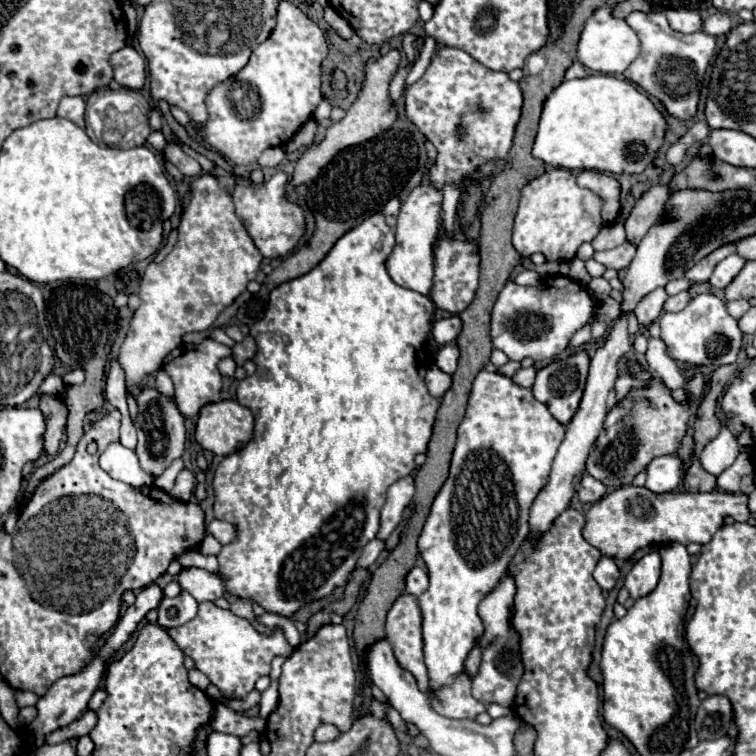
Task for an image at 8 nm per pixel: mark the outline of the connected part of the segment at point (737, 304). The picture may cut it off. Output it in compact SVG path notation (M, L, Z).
M734 300L734 302L728 302L728 312L738 320L740 316L744 316L744 312L748 312L750 304L748 300Z

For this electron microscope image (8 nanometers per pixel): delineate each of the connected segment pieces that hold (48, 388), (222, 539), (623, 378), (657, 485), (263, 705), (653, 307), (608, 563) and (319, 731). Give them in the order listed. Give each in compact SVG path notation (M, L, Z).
M50 374L38 388L38 394L62 394L62 392L66 392L66 388L68 388L68 384L64 384L64 380L60 376Z
M212 520L208 524L208 532L220 542L220 544L230 544L236 538L236 528L230 522L222 520Z
M620 372L615 382L616 400L620 404L620 400L624 400L632 388L642 386L642 383L634 376L630 376L626 372Z
M678 454L658 456L648 464L646 472L648 472L648 480L646 480L648 490L658 492L658 494L672 492L682 482L684 462Z
M276 658L272 662L272 672L270 672L270 688L262 694L260 700L260 716L266 720L278 706L278 680L280 680L280 670L282 670L284 658Z
M656 288L648 296L644 296L644 300L640 300L640 304L634 308L638 322L644 326L650 326L660 316L666 298L668 298L668 294L664 288Z
M604 556L604 558L596 564L592 576L594 576L594 580L600 584L600 588L612 590L614 584L616 584L616 580L618 580L618 566L614 564L612 558L606 558L606 556Z
M322 724L316 728L316 742L330 742L330 740L336 740L340 734L340 730L334 726L334 724Z

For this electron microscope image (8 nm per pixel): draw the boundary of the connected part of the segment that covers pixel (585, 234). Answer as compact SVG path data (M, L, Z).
M550 168L542 176L530 180L522 190L520 208L518 208L516 222L514 222L514 248L524 258L532 256L534 252L542 252L546 256L546 260L550 260L550 262L572 260L576 256L578 246L582 242L590 242L600 232L600 228L602 228L600 208L602 208L602 200L594 192L590 192L586 188L580 188L576 184L574 172L564 170L564 168Z

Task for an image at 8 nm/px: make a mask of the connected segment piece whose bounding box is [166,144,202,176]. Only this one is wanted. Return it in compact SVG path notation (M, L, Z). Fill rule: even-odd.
M168 144L166 146L166 160L170 160L184 176L200 176L202 174L202 168L200 168L200 164L194 160L194 158L190 158L180 146L176 146L176 144Z

